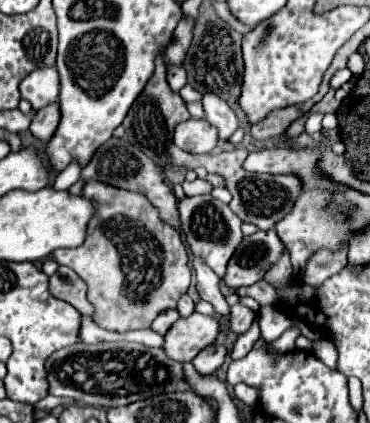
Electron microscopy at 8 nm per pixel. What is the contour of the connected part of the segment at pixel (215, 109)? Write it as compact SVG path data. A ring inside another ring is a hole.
M211 92L203 94L201 100L203 108L205 108L205 118L209 124L213 124L219 132L219 140L229 138L235 130L237 130L237 116L235 112L227 106L225 100L221 100L219 96L213 96Z

